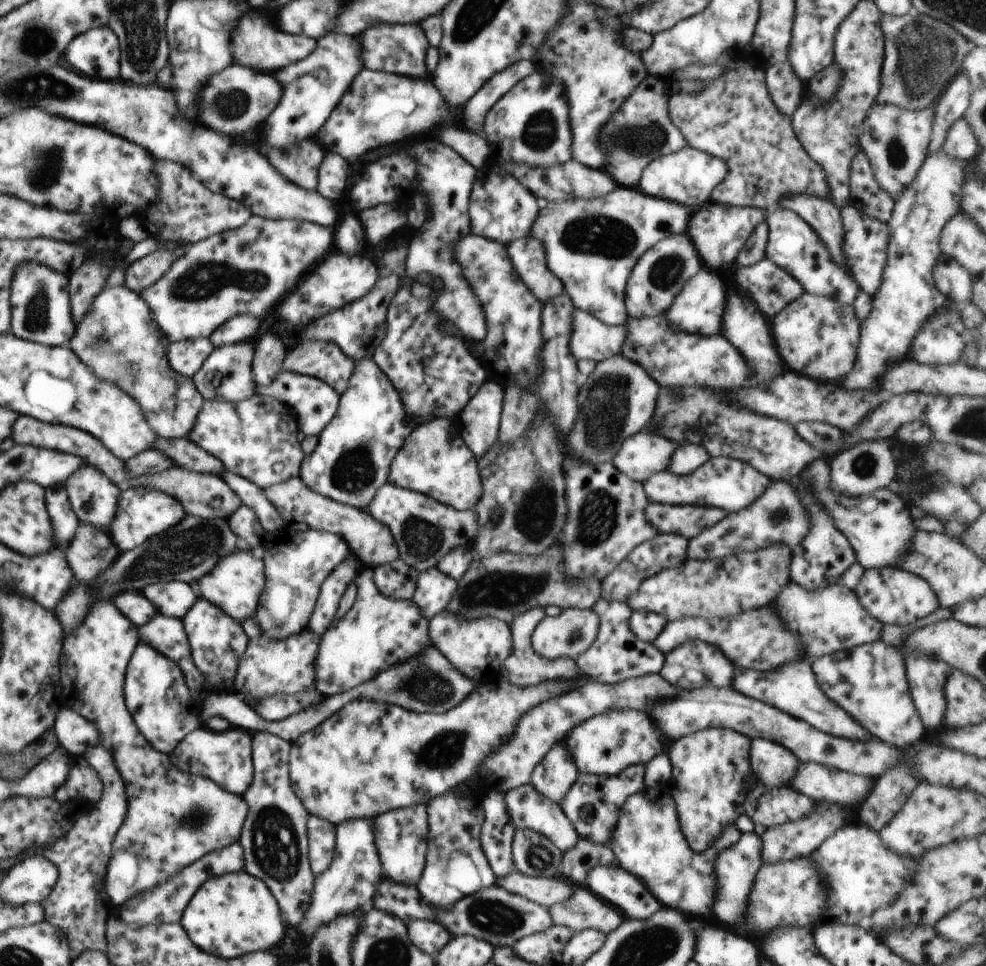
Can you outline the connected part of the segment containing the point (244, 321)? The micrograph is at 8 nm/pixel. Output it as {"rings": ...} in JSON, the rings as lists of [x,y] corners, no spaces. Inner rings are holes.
{"rings":[[[238,315],[219,326],[210,336],[215,348],[246,343],[256,334],[258,320],[252,315]]]}

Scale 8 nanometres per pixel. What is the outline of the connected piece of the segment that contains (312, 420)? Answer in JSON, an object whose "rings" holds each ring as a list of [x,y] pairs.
{"rings":[[[282,371],[276,380],[267,387],[257,386],[258,395],[268,395],[280,400],[290,408],[290,412],[296,417],[299,430],[306,436],[319,436],[326,425],[336,414],[340,397],[337,392],[320,379],[303,375],[292,371]]]}

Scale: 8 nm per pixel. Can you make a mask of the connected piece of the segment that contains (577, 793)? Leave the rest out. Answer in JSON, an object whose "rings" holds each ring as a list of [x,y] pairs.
{"rings":[[[632,765],[616,776],[580,773],[559,805],[573,822],[580,837],[594,844],[610,847],[621,808],[630,796],[646,787],[645,772],[644,765]]]}

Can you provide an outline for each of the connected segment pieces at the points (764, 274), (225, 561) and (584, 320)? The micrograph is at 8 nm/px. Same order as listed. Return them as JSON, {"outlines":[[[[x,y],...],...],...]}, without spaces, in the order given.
{"outlines":[[[[768,257],[750,266],[733,268],[734,288],[752,299],[766,316],[776,316],[805,291],[799,281]]],[[[240,547],[222,557],[197,583],[200,586],[200,596],[223,609],[238,622],[242,622],[254,616],[258,608],[259,598],[266,584],[263,559],[252,555],[252,550]]],[[[575,307],[569,344],[577,361],[586,358],[599,362],[618,355],[626,335],[624,325],[604,324],[593,314]]]]}

